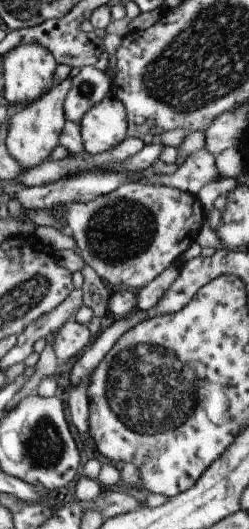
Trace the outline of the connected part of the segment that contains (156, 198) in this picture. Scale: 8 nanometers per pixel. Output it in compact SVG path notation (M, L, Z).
M143 181L125 183L115 191L97 196L87 203L74 201L69 205L58 205L55 209L64 210L68 234L77 243L77 250L82 260L91 266L103 281L106 280L113 286L121 284L127 288L144 288L170 265L180 262L184 252L196 242L205 220L205 211L197 196Z

